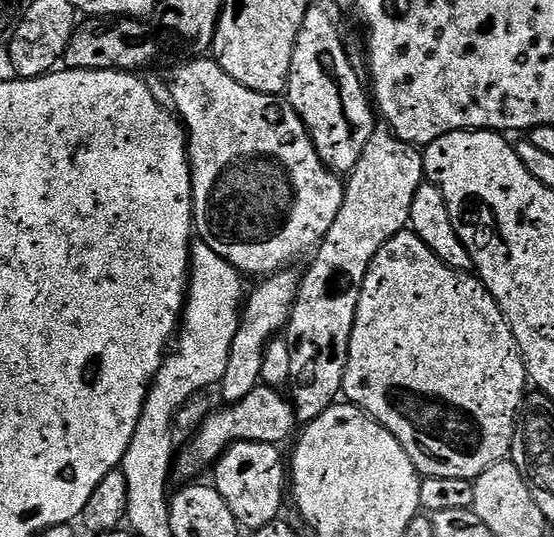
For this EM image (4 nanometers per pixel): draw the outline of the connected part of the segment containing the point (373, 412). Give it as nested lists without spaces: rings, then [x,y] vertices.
[[[411,229],[399,232],[395,237],[391,237],[391,241],[387,241],[387,245],[383,245],[383,249],[379,249],[379,253],[375,253],[375,257],[371,261],[371,265],[367,269],[367,277],[363,281],[363,289],[359,297],[359,309],[355,313],[355,329],[351,329],[351,349],[347,353],[347,369],[343,377],[343,385],[341,386],[344,398],[352,403],[354,407],[366,411],[379,425],[383,425],[395,437],[395,441],[399,441],[399,445],[403,445],[403,449],[407,453],[407,457],[411,457],[411,461],[418,469],[422,476],[431,478],[465,478],[475,481],[487,469],[491,469],[491,465],[496,463],[504,463],[510,458],[513,449],[513,438],[517,432],[519,416],[522,414],[523,408],[527,403],[527,390],[525,391],[525,383],[527,387],[527,372],[525,369],[525,358],[521,355],[519,345],[515,341],[515,333],[511,329],[509,322],[505,320],[505,314],[501,312],[501,307],[491,297],[491,293],[476,274],[469,271],[456,271],[453,267],[448,267],[434,251],[427,249],[427,245],[423,240]]]

